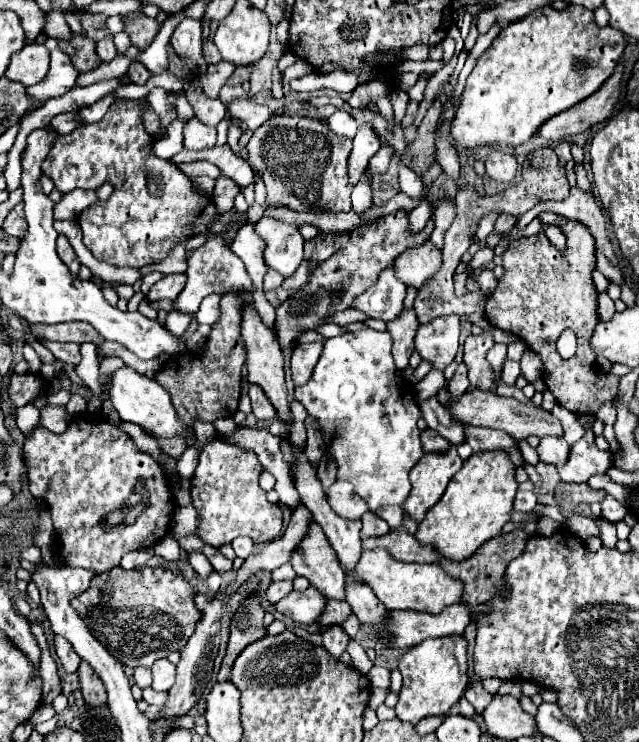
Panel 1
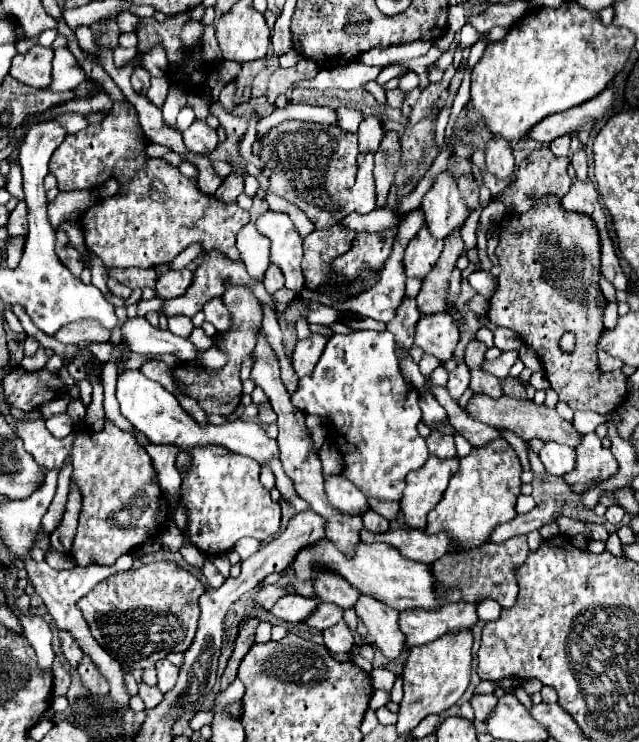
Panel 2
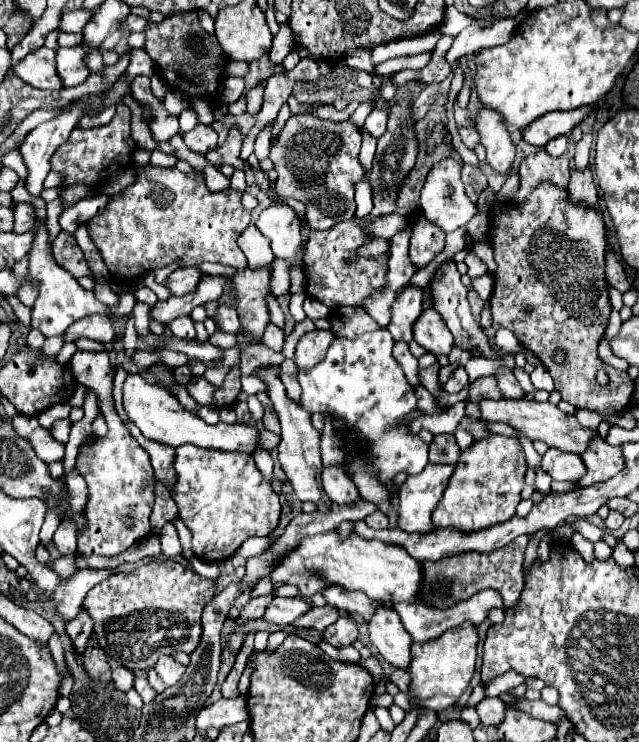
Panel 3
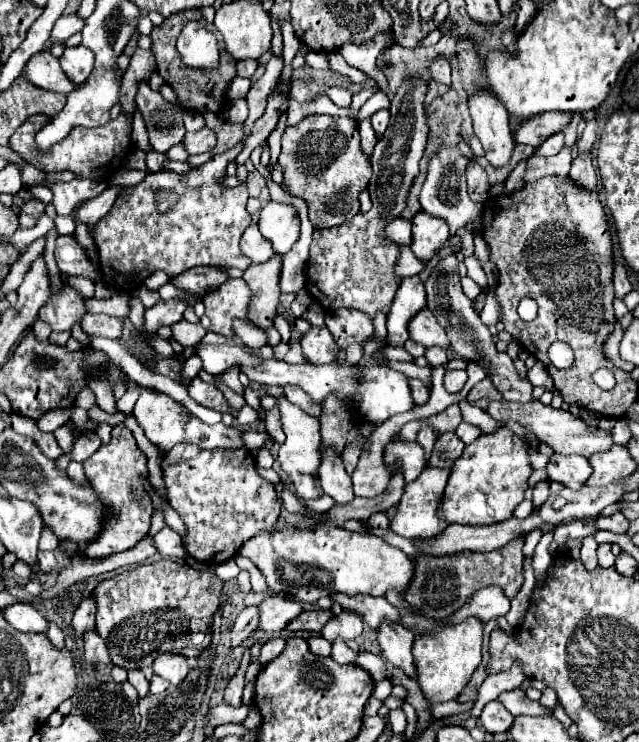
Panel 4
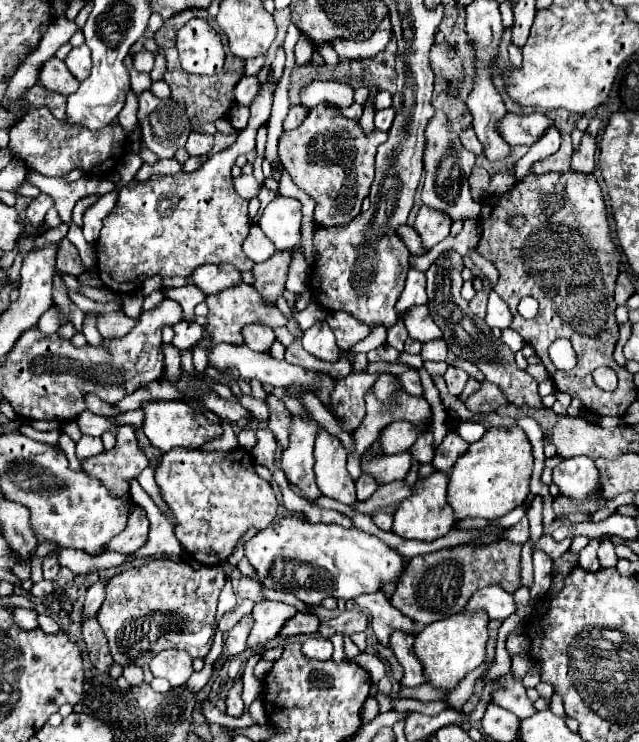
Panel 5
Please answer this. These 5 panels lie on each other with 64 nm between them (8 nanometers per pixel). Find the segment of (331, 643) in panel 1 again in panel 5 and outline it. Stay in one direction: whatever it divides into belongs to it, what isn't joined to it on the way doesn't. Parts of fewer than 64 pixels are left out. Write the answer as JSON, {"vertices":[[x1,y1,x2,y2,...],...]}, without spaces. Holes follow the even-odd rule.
{"vertices":[[354,608,354,610,344,610,338,618,322,622,318,632,322,638,332,638,334,634,352,636,356,632,364,632,366,626,368,626,368,616,358,608]]}

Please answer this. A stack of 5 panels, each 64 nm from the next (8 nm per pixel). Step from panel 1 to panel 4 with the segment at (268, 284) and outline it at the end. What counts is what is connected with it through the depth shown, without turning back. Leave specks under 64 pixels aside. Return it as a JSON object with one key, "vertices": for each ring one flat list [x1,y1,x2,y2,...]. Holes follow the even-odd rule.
{"vertices":[[261,144,254,149,250,155,250,159,254,168,260,172,266,184,268,184,268,190,270,190,270,198,272,200,282,200,286,204,292,204,298,212,298,218,302,220,302,232,300,232,300,240,294,244,294,248,282,256,282,268,280,268,280,292,286,294,286,292,298,292,304,282,306,282,306,262,308,262,308,246,312,242,312,232,314,232,314,226,310,224,308,220,308,208,306,208,306,202,300,200,300,198,294,198,290,196,288,192,282,192,280,184,276,184,269,176,269,171,260,162,260,156,262,152]]}

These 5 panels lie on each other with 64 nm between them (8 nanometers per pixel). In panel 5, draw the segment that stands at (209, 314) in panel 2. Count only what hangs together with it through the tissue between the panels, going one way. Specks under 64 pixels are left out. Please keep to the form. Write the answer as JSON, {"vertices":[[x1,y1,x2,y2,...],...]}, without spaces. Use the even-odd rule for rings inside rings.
{"vertices":[[264,324,244,326,244,344,250,346,252,350,258,350,258,352,270,350,272,342,274,342,274,332,268,326]]}

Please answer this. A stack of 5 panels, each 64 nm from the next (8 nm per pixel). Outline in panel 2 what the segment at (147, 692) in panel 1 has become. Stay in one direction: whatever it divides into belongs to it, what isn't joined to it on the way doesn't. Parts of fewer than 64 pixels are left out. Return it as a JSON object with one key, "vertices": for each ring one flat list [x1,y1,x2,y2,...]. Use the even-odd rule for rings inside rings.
{"vertices":[[138,684,140,686,140,698,144,700,146,708,156,708,156,704,160,704,160,700,164,698,164,694,156,688,156,686,146,686,146,684]]}

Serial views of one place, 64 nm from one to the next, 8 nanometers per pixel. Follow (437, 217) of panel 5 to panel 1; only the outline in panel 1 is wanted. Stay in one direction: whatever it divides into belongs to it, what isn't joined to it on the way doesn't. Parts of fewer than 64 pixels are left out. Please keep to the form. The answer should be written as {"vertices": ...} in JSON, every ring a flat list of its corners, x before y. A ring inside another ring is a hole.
{"vertices":[[426,242,420,248,402,252,394,262,394,274,406,286,420,290,422,284,440,270,440,264,442,252,432,242]]}

